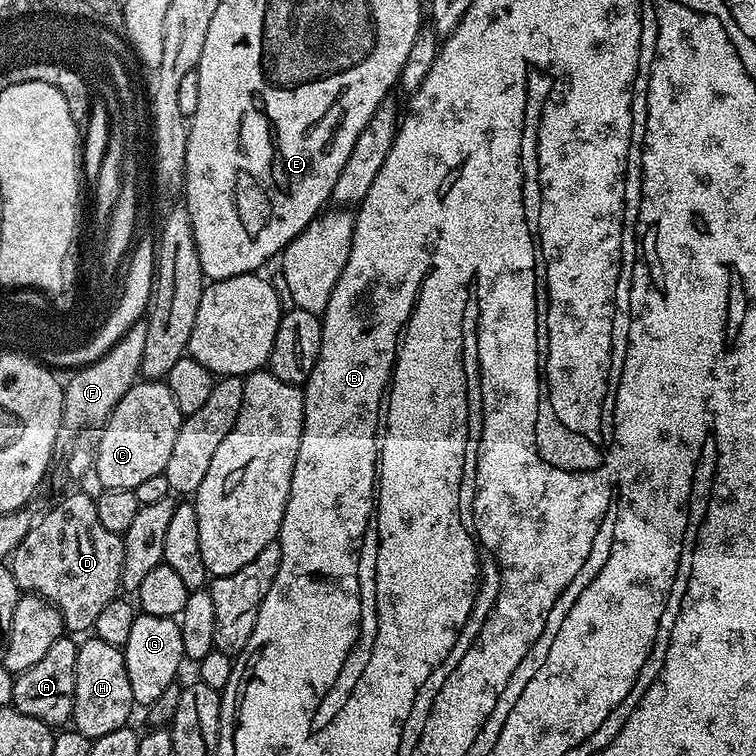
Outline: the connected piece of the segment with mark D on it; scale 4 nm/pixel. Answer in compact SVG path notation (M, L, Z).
M72 492L65 500L60 500L44 517L37 519L32 528L22 538L16 551L10 557L12 577L16 586L24 594L35 594L49 600L64 619L65 629L69 633L88 632L94 626L102 606L106 602L117 599L120 587L120 571L122 570L122 550L124 541L121 536L106 530L98 519L95 499L84 492Z

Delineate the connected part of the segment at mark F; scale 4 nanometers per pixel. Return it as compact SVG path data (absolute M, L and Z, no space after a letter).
M140 319L92 363L77 367L72 377L64 384L64 419L62 428L65 433L80 432L91 424L103 425L108 415L118 406L118 402L137 383L140 376L142 353L146 350L146 326Z

